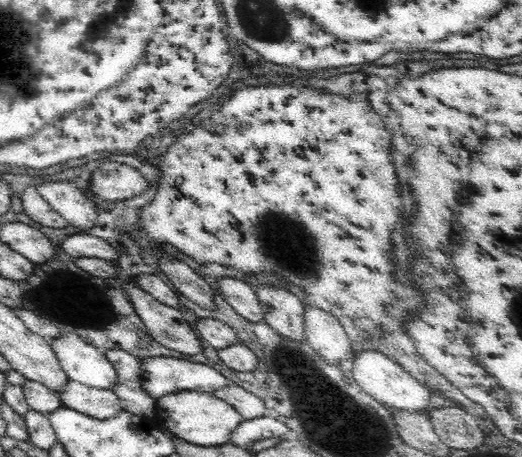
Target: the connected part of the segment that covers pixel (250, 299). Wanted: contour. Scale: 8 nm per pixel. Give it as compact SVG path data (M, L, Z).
M223 277L218 279L218 289L235 313L253 323L263 322L261 303L255 295L254 287L243 280Z

